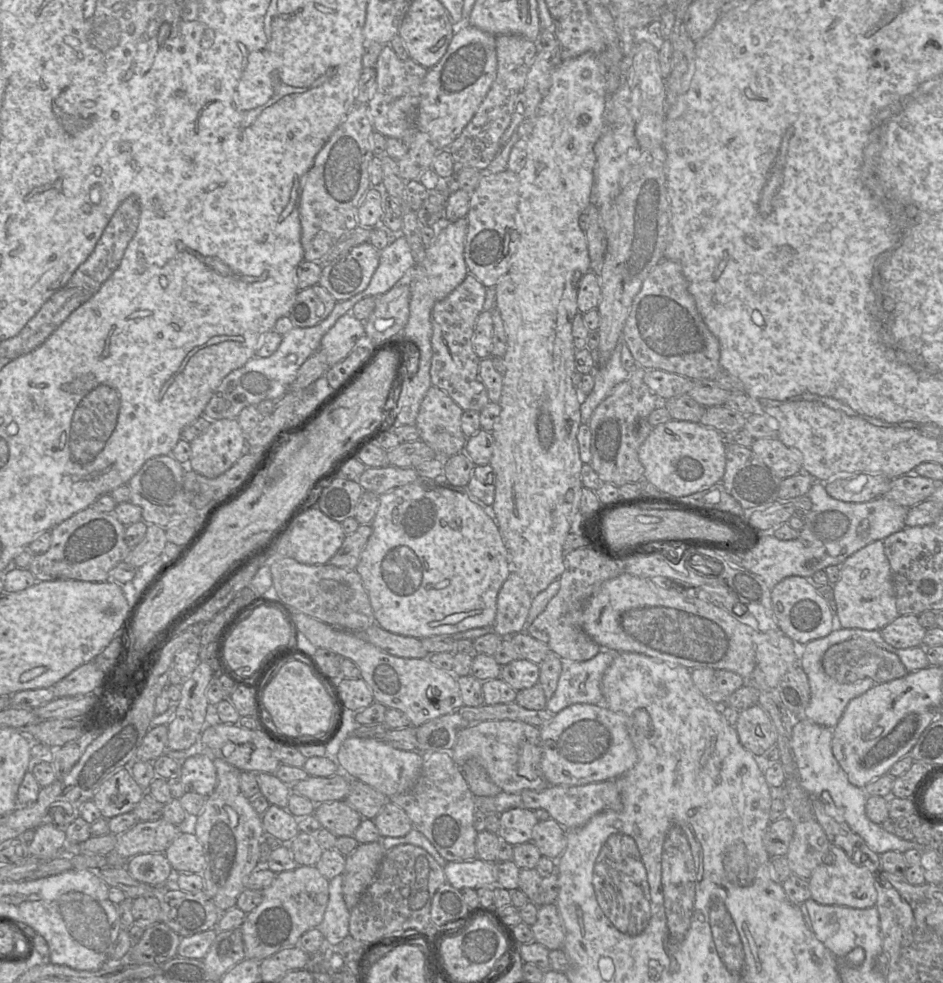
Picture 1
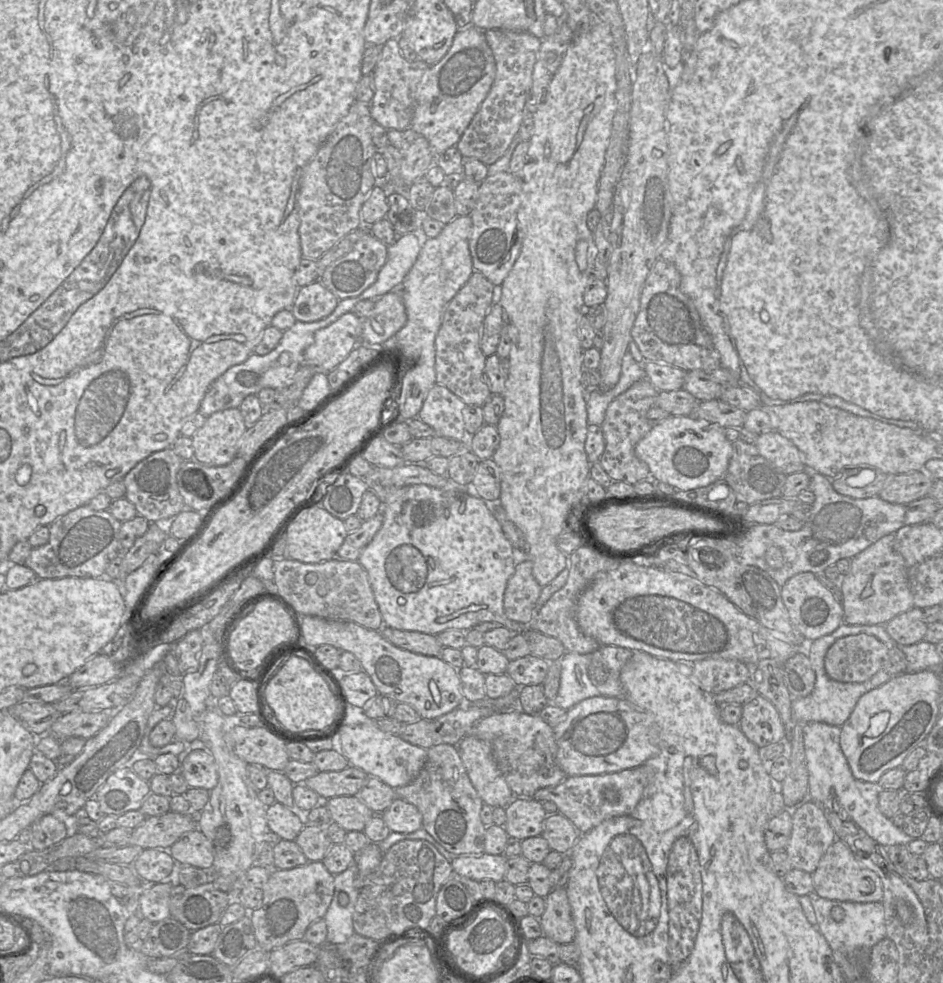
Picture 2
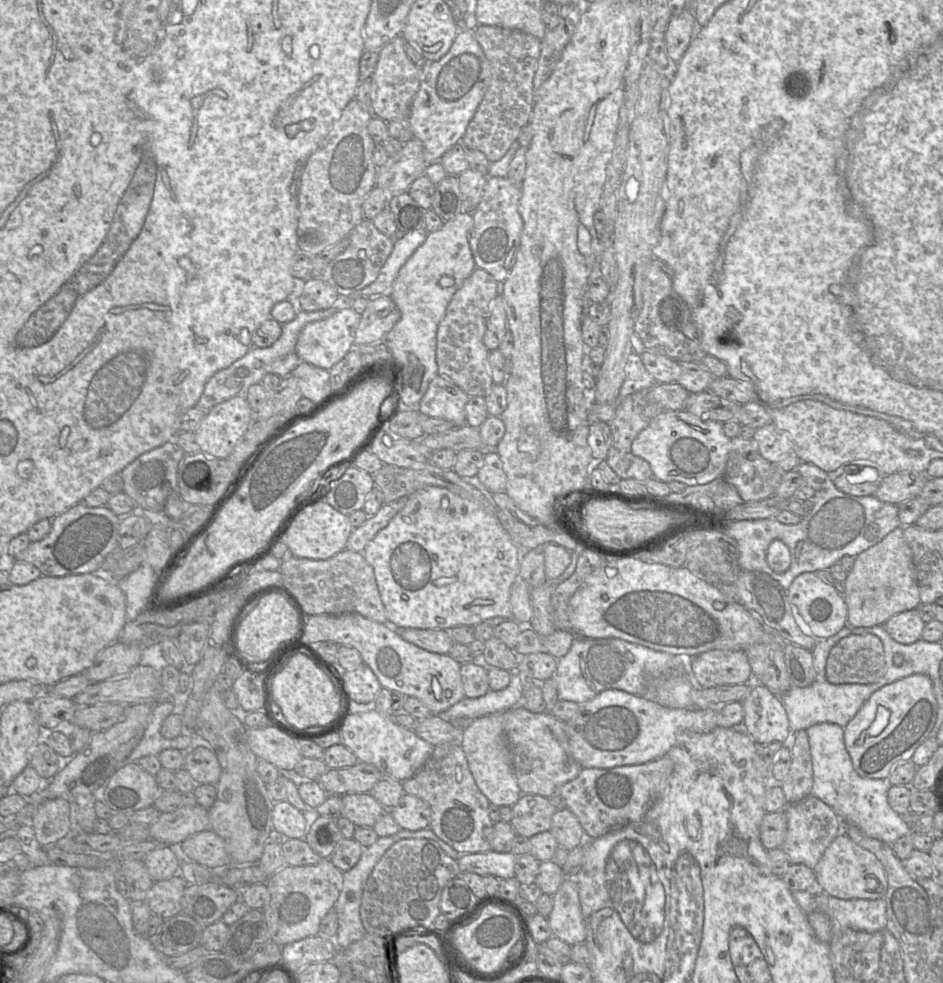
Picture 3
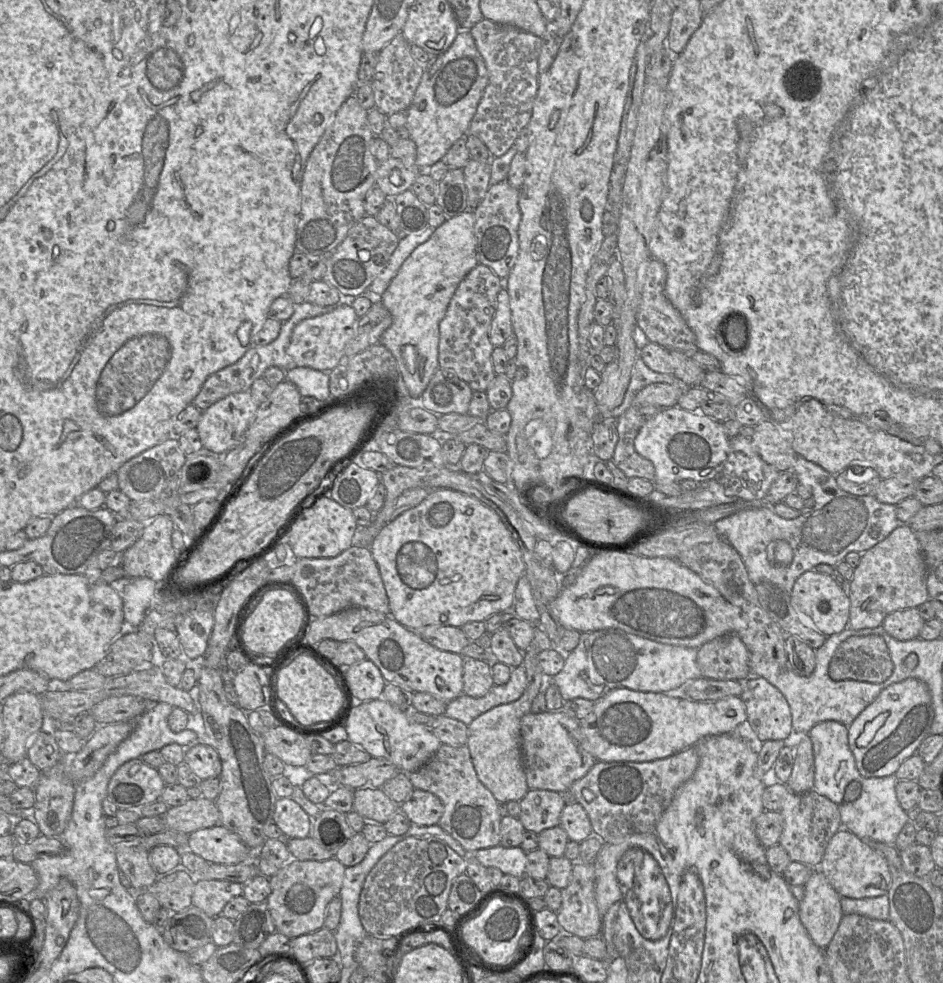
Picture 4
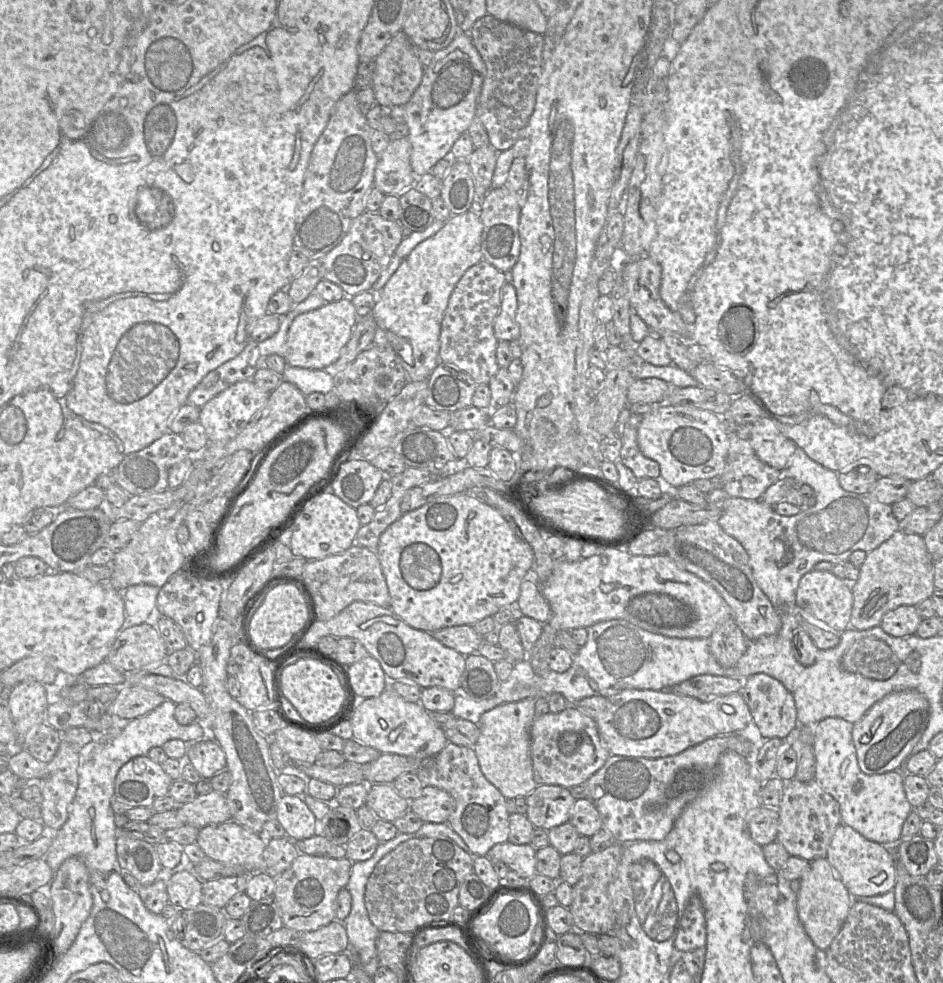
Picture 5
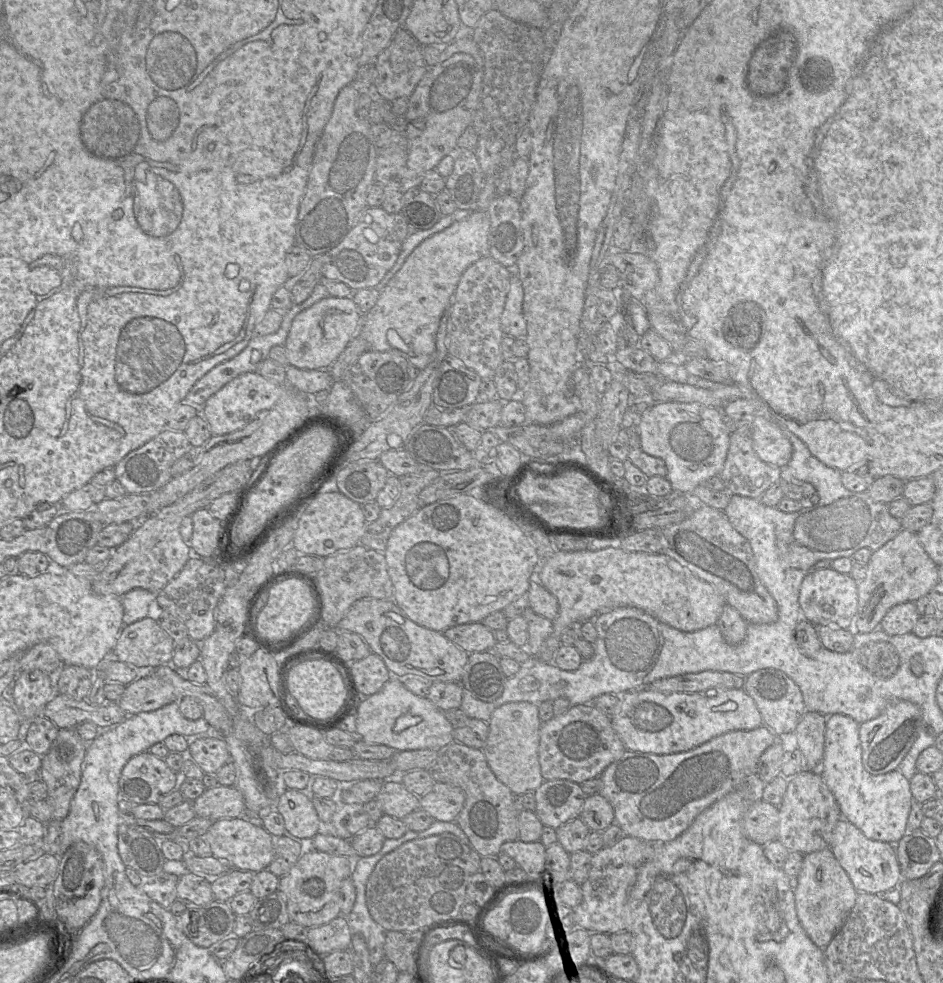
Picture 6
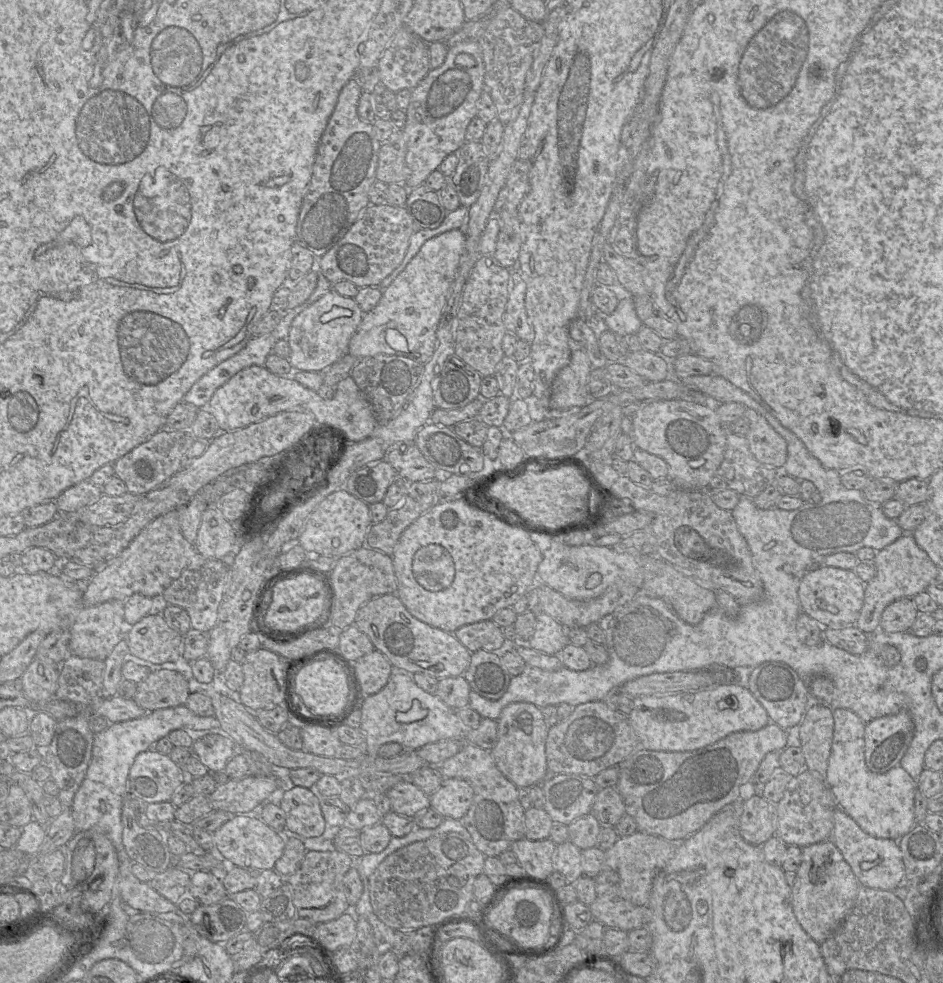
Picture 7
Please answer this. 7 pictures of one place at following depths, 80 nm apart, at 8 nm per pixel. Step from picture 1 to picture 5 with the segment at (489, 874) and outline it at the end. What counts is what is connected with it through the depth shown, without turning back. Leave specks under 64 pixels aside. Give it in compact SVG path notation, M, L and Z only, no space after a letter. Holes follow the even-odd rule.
M504 842L493 846L486 856L491 861L506 864L511 871L520 877L530 880L536 873L536 852L530 844L516 845Z

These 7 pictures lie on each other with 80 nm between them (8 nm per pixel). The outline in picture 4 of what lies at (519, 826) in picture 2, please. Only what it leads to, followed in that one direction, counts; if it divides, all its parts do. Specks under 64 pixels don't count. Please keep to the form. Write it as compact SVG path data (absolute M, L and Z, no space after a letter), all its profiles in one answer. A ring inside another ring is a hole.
M529 790L520 800L521 813L518 817L526 831L537 834L560 826L562 810L566 803L561 793L551 790Z

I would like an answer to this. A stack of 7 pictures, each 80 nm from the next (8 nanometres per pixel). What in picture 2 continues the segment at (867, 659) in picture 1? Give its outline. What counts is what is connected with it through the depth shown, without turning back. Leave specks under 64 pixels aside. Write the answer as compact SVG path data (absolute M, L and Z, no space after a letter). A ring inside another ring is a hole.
M868 634L849 635L837 639L827 650L824 668L828 677L842 683L861 683L883 670L892 676L905 673L907 660L898 648L888 649L876 637Z

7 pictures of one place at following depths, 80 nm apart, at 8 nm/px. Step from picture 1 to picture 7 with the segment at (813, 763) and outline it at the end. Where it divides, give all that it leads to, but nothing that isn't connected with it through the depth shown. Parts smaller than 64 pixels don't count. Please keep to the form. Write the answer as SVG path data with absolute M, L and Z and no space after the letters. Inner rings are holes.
M848 709L833 710L834 734L826 783L838 807L863 831L875 838L901 840L916 825L914 797L916 781L901 766L884 774L869 770L865 761L865 727L859 716Z

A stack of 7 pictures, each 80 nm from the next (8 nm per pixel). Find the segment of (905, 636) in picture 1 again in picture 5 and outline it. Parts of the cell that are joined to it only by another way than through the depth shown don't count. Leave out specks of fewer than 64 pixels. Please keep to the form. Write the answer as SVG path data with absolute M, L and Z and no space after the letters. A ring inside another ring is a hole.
M901 605L887 612L879 626L891 636L905 637L916 633L922 619L916 606Z

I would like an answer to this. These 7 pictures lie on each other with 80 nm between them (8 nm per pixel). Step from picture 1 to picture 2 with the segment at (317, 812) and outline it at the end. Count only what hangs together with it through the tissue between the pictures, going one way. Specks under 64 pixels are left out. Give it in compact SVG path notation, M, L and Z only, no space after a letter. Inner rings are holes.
M336 796L322 801L329 811L331 821L346 832L363 831L375 815L357 796Z

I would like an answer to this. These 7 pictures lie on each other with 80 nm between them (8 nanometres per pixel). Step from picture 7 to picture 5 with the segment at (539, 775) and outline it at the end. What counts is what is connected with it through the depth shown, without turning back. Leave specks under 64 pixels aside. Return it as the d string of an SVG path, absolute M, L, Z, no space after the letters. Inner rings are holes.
M525 698L518 702L499 705L485 712L479 722L480 735L474 746L482 773L507 799L527 797L538 786L533 776L530 729L535 720L535 702L538 698Z

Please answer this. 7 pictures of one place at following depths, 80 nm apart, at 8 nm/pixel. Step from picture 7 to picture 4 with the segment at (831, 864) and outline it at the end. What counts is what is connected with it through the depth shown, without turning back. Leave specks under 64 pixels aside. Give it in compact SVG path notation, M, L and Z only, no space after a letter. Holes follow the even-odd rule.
M819 870L805 883L804 896L799 901L799 918L813 943L825 950L844 916L841 896Z

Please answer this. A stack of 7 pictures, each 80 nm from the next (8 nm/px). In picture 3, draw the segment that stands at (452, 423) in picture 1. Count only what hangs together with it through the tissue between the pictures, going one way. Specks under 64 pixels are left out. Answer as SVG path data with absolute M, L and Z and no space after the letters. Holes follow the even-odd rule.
M437 375L421 399L418 411L429 417L446 419L456 427L461 427L466 424L465 406L469 398L450 379Z

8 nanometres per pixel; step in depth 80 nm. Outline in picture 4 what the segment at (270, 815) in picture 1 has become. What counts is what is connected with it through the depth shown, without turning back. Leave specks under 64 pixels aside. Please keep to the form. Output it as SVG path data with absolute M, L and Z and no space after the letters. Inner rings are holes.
M278 798L274 823L286 839L303 839L310 835L312 818L292 798Z

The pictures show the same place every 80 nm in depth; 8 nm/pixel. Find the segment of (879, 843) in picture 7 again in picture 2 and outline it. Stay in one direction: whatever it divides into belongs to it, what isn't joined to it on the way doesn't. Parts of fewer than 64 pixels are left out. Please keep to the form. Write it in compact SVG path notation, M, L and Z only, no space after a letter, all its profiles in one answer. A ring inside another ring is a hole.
M836 839L828 848L811 875L814 887L813 893L822 898L858 903L882 901L883 886L880 877L855 858L848 845L841 840Z

